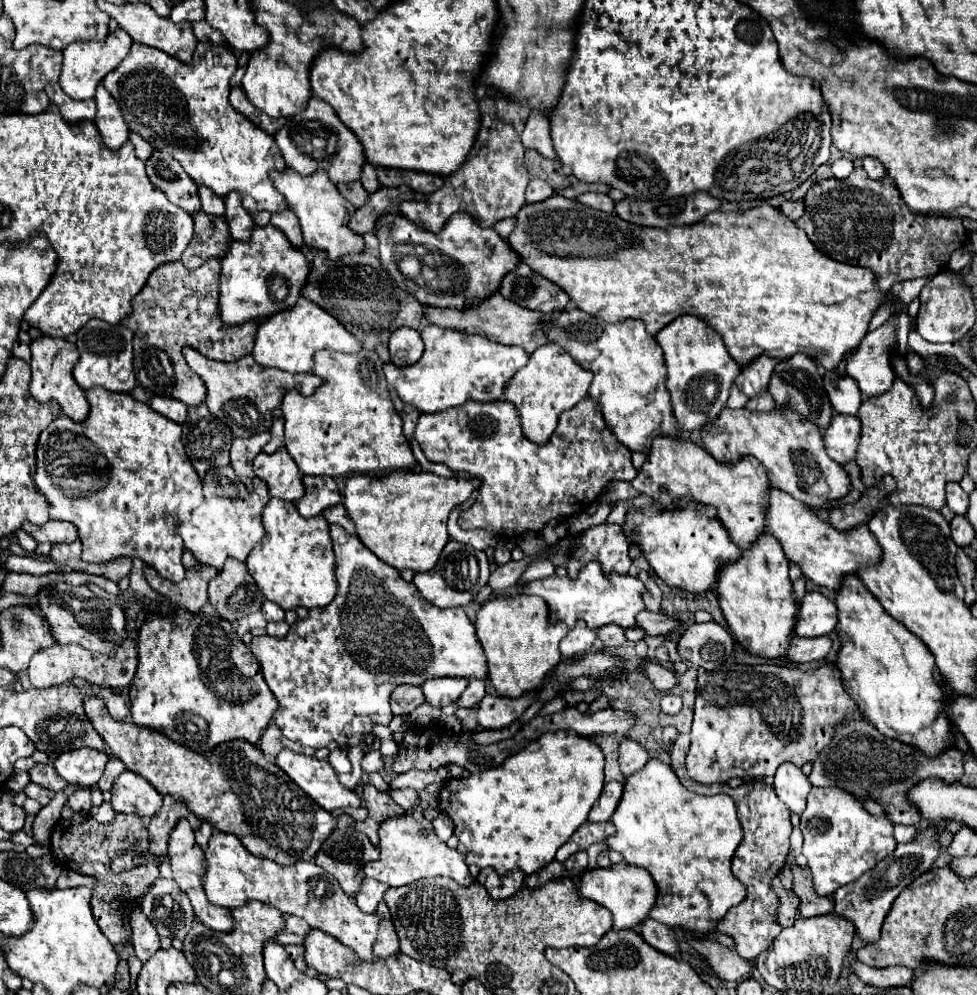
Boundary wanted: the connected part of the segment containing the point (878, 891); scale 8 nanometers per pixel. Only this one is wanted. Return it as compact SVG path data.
M940 819L936 823L930 823L922 829L918 829L916 837L908 843L900 843L890 859L880 861L872 871L866 871L860 879L856 879L856 883L848 883L848 887L840 887L840 891L834 893L836 915L842 915L842 917L850 919L864 943L876 941L880 937L880 927L882 927L884 917L890 911L894 899L914 879L918 879L922 873L926 873L934 865L934 861L940 855L938 837L940 837L940 833L946 831L946 825L948 825L948 819Z

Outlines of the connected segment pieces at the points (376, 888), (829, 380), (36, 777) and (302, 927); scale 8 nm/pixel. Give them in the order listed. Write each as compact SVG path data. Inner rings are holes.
M364 879L362 885L360 885L360 891L354 895L356 905L358 905L364 913L374 913L386 889L388 889L388 887L386 887L384 883L380 883L380 881L376 881L376 879Z
M832 369L824 375L824 389L830 397L830 403L836 413L846 413L846 415L856 415L858 407L862 403L860 389L856 387L856 381L846 375L838 373L838 369Z
M34 765L28 773L30 773L32 783L38 783L46 789L52 789L52 791L66 789L66 781L60 779L60 775L56 773L56 769L52 765Z
M284 915L284 929L276 935L276 941L280 945L288 945L288 943L296 943L300 945L304 941L304 933L308 933L310 927L304 919L294 917L294 915Z

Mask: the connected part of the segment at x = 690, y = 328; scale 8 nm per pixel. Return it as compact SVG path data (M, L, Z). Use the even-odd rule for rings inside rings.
M682 315L680 319L668 323L668 327L656 333L656 341L664 351L668 369L666 389L672 397L670 401L676 423L680 431L692 433L700 429L708 419L714 419L726 405L730 387L740 373L740 365L730 357L722 337L712 327L708 327L708 323L692 315Z

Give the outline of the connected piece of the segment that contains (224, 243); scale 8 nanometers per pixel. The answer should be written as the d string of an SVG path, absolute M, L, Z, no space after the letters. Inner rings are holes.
M204 211L192 213L194 219L194 237L182 253L182 263L188 269L200 267L208 257L222 257L228 247L230 231L224 217L206 215Z

